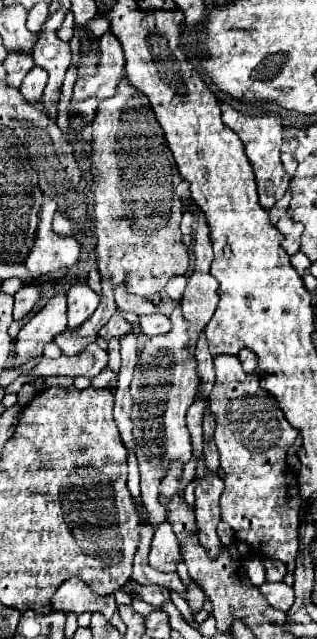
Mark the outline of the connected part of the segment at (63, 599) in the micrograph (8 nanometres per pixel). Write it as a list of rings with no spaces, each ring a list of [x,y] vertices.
[[[70,577],[68,581],[64,581],[54,597],[52,597],[52,607],[54,611],[74,611],[76,615],[88,611],[100,611],[106,619],[110,619],[116,611],[116,599],[114,595],[102,597],[94,591],[90,591],[88,585],[84,585],[84,581],[80,577]]]

